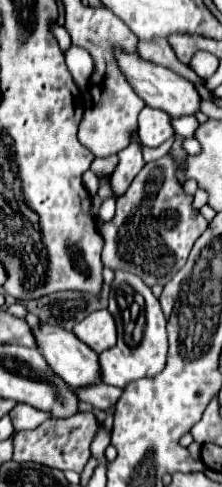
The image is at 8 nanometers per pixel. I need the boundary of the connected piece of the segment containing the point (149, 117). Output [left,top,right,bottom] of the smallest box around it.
[139,107,173,147]

